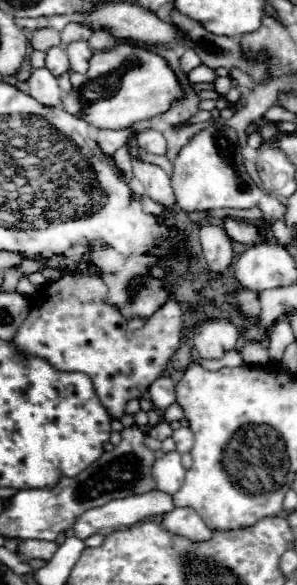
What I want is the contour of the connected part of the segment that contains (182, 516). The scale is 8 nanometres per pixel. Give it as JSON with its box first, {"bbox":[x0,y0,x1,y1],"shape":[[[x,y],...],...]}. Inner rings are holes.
{"bbox":[161,508,211,542],"shape":[[[175,508],[167,512],[161,520],[161,526],[167,528],[171,534],[177,534],[195,542],[211,538],[211,530],[205,526],[205,522],[199,518],[199,514],[193,508]]]}

